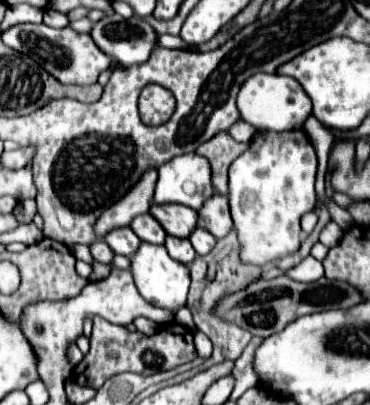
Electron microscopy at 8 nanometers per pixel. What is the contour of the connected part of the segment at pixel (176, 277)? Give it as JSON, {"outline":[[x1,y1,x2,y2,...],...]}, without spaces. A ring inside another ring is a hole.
{"outline":[[141,244,139,250,131,256,131,272,135,278,135,286,139,294,151,302,153,306,159,306,169,312,177,312,183,306,187,306,187,294,189,294,189,268,185,264,179,264,177,260,169,258,165,246,155,246,155,244]]}

